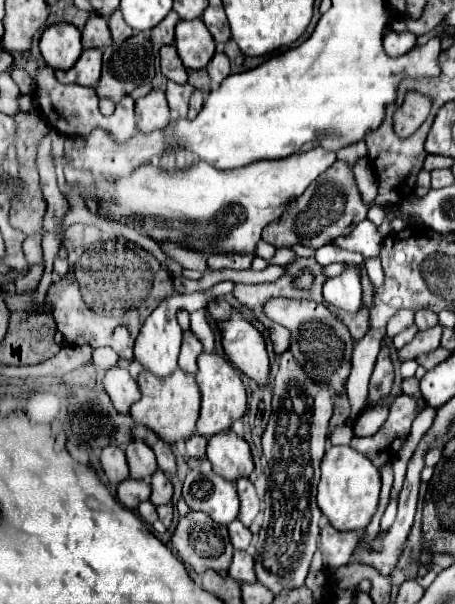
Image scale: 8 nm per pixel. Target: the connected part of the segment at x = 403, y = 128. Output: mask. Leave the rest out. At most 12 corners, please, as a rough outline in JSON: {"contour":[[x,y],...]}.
{"contour":[[409,93],[395,111],[395,133],[409,137],[429,115],[431,101]]}

